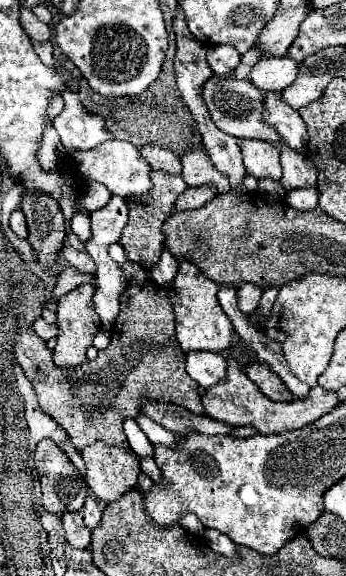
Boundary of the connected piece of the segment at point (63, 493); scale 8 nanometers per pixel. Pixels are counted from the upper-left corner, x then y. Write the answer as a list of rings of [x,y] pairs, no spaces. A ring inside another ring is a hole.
[[[43,440],[35,448],[35,468],[41,476],[41,490],[43,490],[43,508],[51,514],[65,514],[65,512],[75,512],[83,506],[87,498],[87,484],[79,470],[71,464],[67,454],[53,442],[53,440]]]

